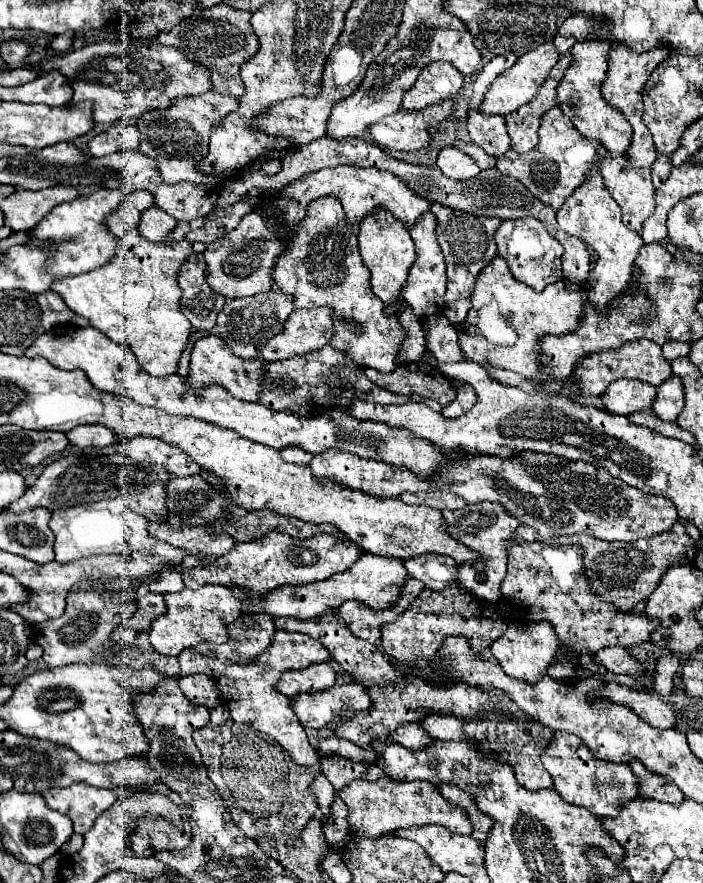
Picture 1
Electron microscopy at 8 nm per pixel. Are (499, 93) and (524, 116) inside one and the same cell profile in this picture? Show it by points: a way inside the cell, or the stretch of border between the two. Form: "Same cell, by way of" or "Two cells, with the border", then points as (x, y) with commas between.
Two cells, with the border (505, 116), (513, 113), (519, 107), (529, 104), (531, 99), (538, 95), (540, 88), (544, 86), (549, 78), (551, 69), (559, 61), (560, 54)

